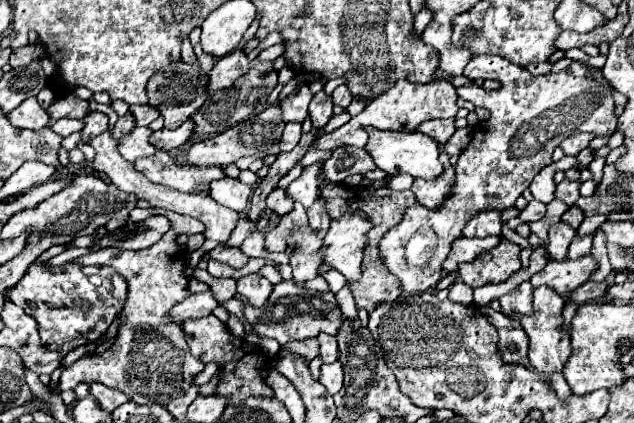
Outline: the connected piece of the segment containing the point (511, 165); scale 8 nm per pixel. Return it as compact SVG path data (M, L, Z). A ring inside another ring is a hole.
M476 55L466 71L480 73L482 79L496 79L502 83L498 91L484 91L476 83L460 87L458 95L474 105L482 105L490 111L490 119L478 123L470 145L462 151L456 163L456 191L444 207L428 211L420 203L412 205L402 223L386 231L380 241L380 259L386 269L398 279L402 293L424 293L442 279L442 261L448 257L452 243L462 237L464 225L480 211L504 211L514 207L516 199L528 189L534 175L550 165L552 151L572 133L588 131L596 137L612 135L616 131L614 101L606 87L596 83L586 71L586 65L574 61L570 67L534 77L520 65L512 65L506 59L494 55ZM420 227L432 229L438 235L438 247L434 257L424 267L412 267L404 259L404 247L412 233Z

